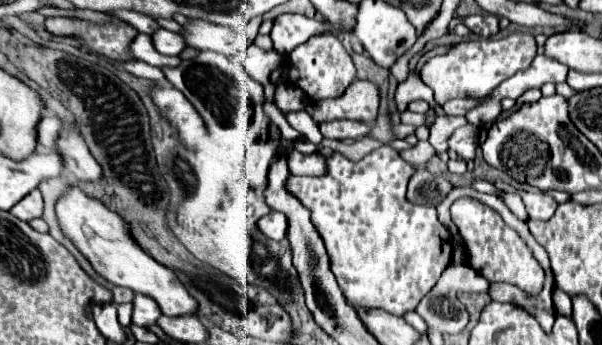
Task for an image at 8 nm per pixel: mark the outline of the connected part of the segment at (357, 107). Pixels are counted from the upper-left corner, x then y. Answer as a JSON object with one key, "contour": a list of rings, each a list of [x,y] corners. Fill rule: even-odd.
{"contour":[[[356,80],[346,90],[346,96],[340,96],[338,100],[322,100],[322,104],[308,104],[306,110],[318,124],[324,120],[338,120],[338,118],[372,124],[378,118],[378,106],[380,106],[380,94],[376,84]]]}

